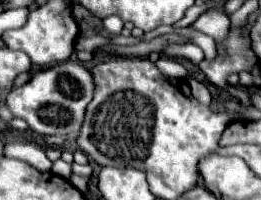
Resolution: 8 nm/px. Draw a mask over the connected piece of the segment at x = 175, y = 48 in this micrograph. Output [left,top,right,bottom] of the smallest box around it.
[161,44,203,64]

